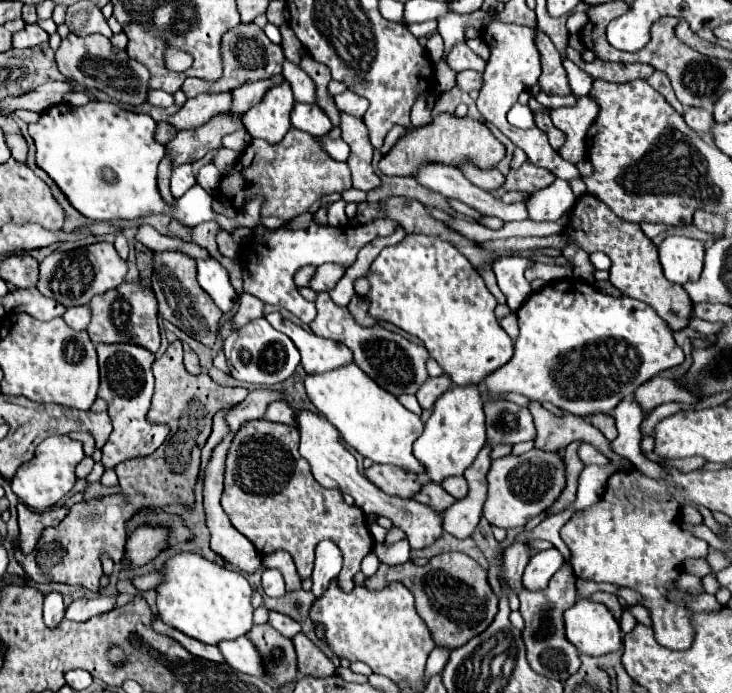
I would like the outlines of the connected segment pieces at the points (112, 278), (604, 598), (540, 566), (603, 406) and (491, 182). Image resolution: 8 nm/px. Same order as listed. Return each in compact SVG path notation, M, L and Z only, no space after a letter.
M98 241L72 251L54 251L40 263L40 283L38 291L46 297L56 299L64 307L86 305L98 293L118 287L128 273L128 261L120 257L114 243Z
M594 593L594 595L590 595L590 599L592 599L592 601L600 601L600 603L604 603L604 605L614 613L614 617L620 619L622 607L620 607L616 595L612 595L612 593Z
M556 547L544 549L540 553L536 553L522 577L524 587L536 591L536 589L544 589L548 585L548 579L564 565L564 557L560 555L560 551Z
M578 277L560 279L548 283L540 291L534 291L516 315L520 335L514 341L514 355L506 365L498 367L484 379L490 403L504 399L508 393L520 393L532 401L554 403L562 411L580 417L612 413L612 409L628 395L634 395L642 383L684 361L684 353L674 341L674 331L652 307L630 297L606 295Z
M462 163L458 169L462 171L462 175L468 181L472 181L476 187L482 187L484 191L498 189L504 183L504 175L496 167L490 167L490 169L470 169L470 163Z

